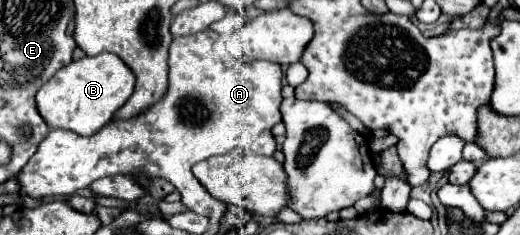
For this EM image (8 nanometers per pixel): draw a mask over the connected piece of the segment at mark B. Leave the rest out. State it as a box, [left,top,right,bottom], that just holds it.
[36,54,134,136]

